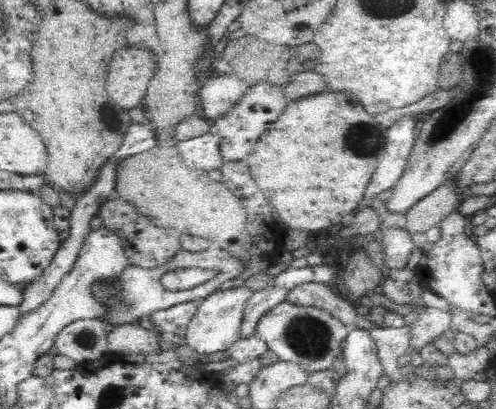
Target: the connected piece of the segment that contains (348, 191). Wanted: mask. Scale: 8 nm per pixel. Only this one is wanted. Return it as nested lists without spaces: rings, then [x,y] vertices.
[[[340,91],[318,93],[318,95],[314,95],[314,97],[306,97],[306,99],[300,99],[300,101],[290,102],[288,109],[280,115],[280,119],[260,136],[253,152],[248,155],[244,162],[247,167],[250,167],[250,173],[252,173],[254,181],[256,181],[258,187],[266,193],[266,197],[268,197],[270,203],[272,203],[272,207],[278,211],[280,219],[282,219],[286,225],[290,225],[290,227],[294,227],[294,229],[304,229],[304,231],[320,231],[320,229],[326,229],[326,227],[330,227],[330,225],[340,223],[344,215],[352,213],[352,211],[358,207],[358,203],[362,201],[362,197],[364,197],[364,193],[366,193],[366,187],[368,187],[368,183],[370,183],[370,179],[372,179],[372,173],[374,173],[374,169],[377,167],[378,159],[380,159],[385,152],[386,136],[387,129],[376,121],[373,114],[364,110],[364,107],[358,103],[358,99],[348,99],[348,93],[340,93]]]

